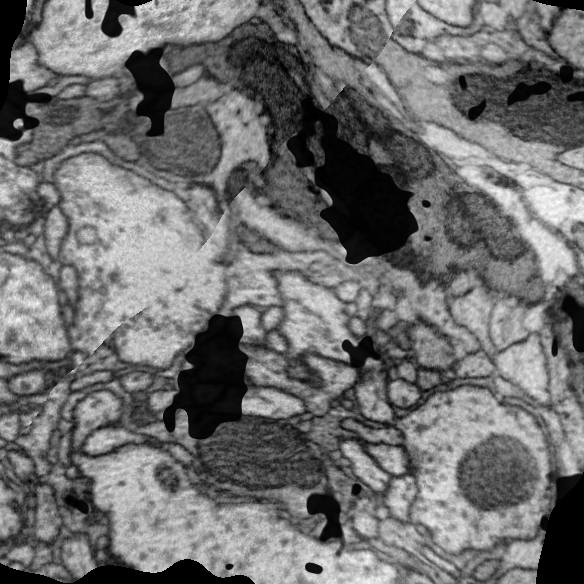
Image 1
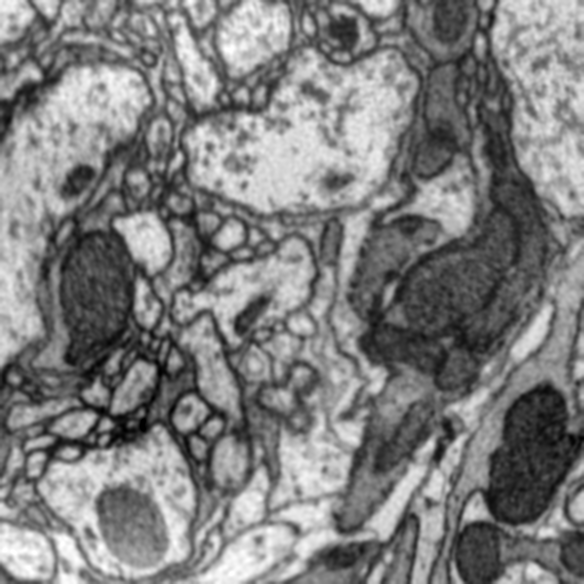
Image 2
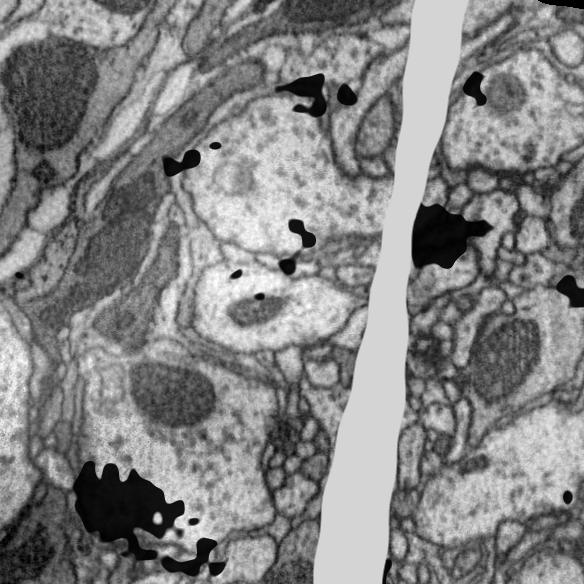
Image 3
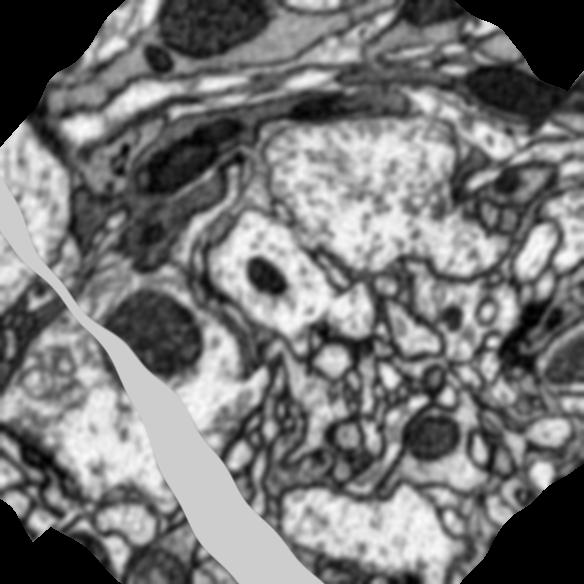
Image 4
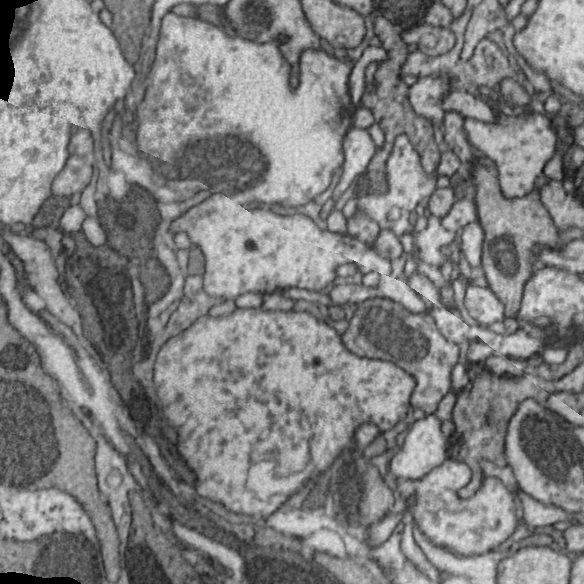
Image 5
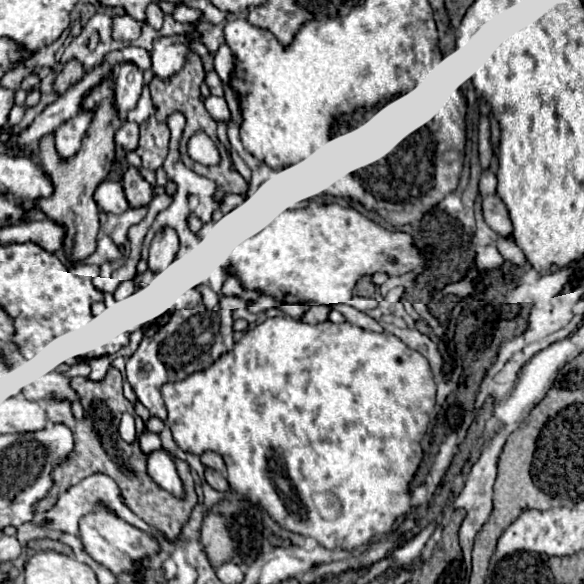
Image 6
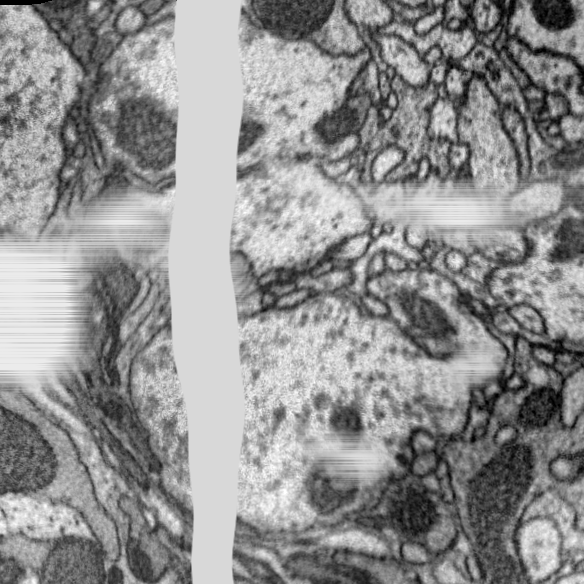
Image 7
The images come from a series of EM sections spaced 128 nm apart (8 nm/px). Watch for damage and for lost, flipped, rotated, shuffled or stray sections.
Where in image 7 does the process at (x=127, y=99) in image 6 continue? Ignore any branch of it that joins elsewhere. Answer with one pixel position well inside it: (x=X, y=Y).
(x=454, y=84)

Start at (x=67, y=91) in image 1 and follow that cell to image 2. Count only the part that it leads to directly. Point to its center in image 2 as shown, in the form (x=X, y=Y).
(x=481, y=45)

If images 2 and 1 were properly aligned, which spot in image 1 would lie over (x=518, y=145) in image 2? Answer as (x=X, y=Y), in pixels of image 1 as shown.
(x=209, y=43)

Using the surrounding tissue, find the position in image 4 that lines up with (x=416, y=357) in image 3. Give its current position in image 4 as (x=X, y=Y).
(x=374, y=370)

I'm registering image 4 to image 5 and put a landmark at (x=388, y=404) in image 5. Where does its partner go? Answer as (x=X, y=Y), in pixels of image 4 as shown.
(x=486, y=256)

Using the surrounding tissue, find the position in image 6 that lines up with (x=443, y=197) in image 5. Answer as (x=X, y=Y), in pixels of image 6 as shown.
(x=136, y=171)

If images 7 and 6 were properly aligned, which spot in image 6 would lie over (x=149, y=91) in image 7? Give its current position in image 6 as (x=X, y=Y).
(x=399, y=65)

